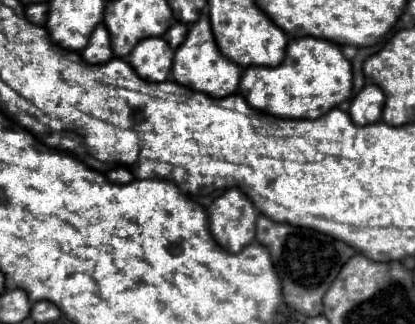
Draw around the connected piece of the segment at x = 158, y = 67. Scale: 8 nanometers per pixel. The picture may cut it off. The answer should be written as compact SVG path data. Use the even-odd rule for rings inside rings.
M150 37L146 41L140 41L134 47L134 53L128 57L130 65L134 65L134 71L146 79L146 81L166 81L172 71L174 51L162 37Z

